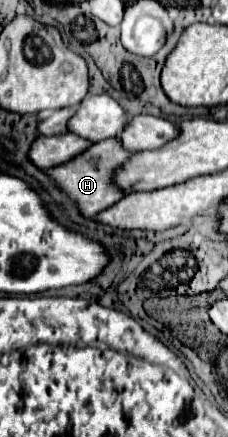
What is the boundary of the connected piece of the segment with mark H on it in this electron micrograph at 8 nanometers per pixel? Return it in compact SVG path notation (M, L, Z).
M112 138L112 140L104 140L104 142L98 142L90 148L86 148L82 154L78 154L70 162L58 164L58 166L42 170L42 172L46 176L50 176L54 180L54 184L76 204L76 208L82 216L92 218L122 198L122 192L112 182L112 168L122 164L126 158L130 158L130 154L132 152L122 148L120 140Z

